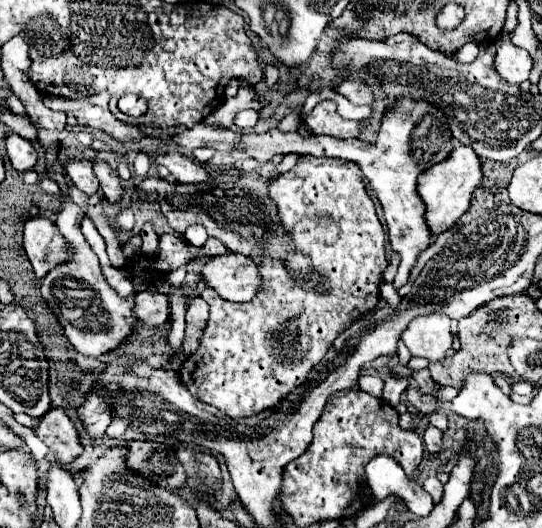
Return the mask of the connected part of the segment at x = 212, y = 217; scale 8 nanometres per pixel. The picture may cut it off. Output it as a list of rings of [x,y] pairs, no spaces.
[[[286,155],[282,163],[276,165],[270,179],[254,179],[254,177],[236,177],[230,173],[210,177],[202,183],[178,183],[178,181],[166,181],[160,177],[146,177],[140,183],[140,191],[144,193],[158,193],[158,203],[162,207],[164,217],[168,219],[168,225],[176,233],[184,233],[184,225],[202,223],[208,231],[208,237],[218,239],[228,251],[256,257],[256,255],[270,255],[272,259],[282,259],[284,267],[290,271],[290,277],[296,279],[296,283],[316,283],[320,277],[312,269],[312,263],[308,255],[298,251],[288,239],[284,225],[278,221],[278,207],[274,199],[268,195],[268,185],[282,173],[290,171],[290,167],[298,161],[300,155]]]

